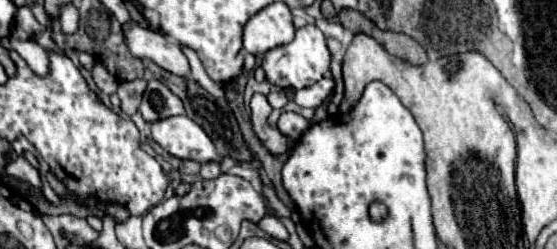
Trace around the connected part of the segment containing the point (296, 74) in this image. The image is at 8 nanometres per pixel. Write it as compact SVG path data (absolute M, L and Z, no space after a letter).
M305 25L301 29L297 29L295 39L287 45L279 45L271 51L265 53L263 57L263 71L265 77L271 85L277 85L281 89L293 87L293 89L305 89L315 85L317 81L324 78L332 78L330 72L331 54L327 49L327 41L325 35L315 27L315 25Z

